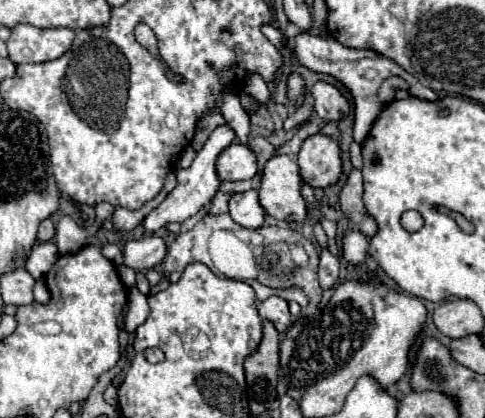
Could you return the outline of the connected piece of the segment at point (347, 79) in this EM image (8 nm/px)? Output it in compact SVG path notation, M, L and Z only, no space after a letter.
M300 33L294 41L288 41L288 45L292 47L294 57L304 67L308 67L310 71L316 71L316 73L332 75L334 79L338 79L350 91L350 95L354 99L354 127L352 127L352 131L354 131L354 141L356 143L362 143L366 139L372 123L376 121L376 91L380 89L382 81L388 79L390 75L398 75L398 77L406 79L410 83L410 93L416 95L418 99L426 99L426 101L438 99L438 95L432 89L418 83L418 79L414 79L410 73L406 73L394 61L378 55L376 51L348 49L348 47L342 47L334 37L322 39L322 37L314 37L314 35L308 35L308 33Z

